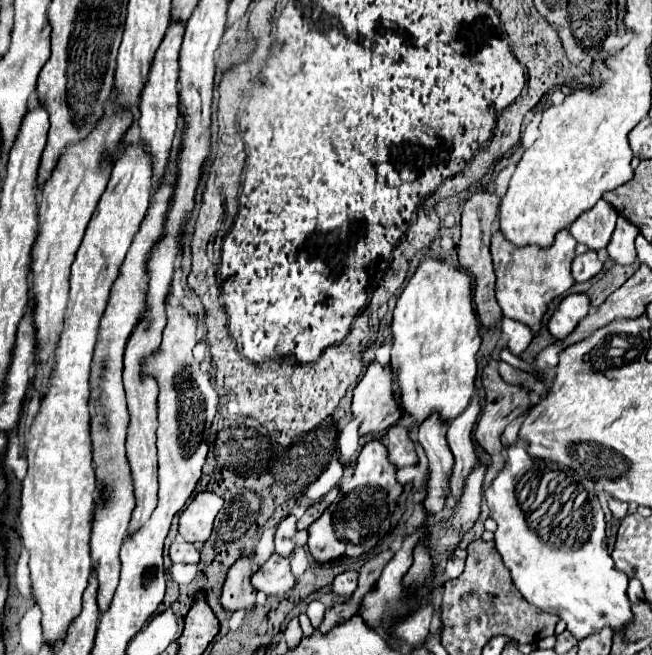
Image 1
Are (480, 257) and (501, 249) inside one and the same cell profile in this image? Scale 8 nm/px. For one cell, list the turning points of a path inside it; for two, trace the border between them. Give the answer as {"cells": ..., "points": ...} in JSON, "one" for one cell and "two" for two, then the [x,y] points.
{"cells":"two","points":[[495,226],[493,228],[491,238],[490,253],[493,263],[493,270],[496,276],[495,300],[501,307],[503,317]]}

